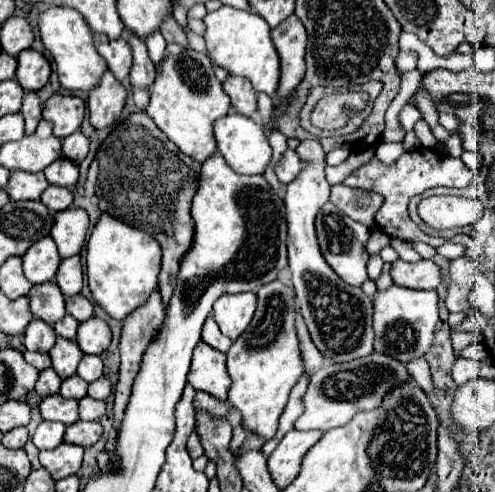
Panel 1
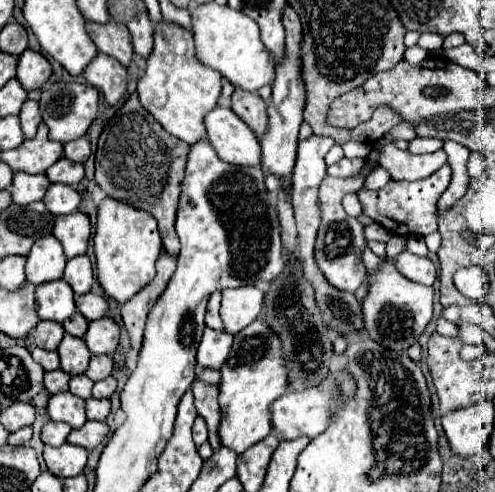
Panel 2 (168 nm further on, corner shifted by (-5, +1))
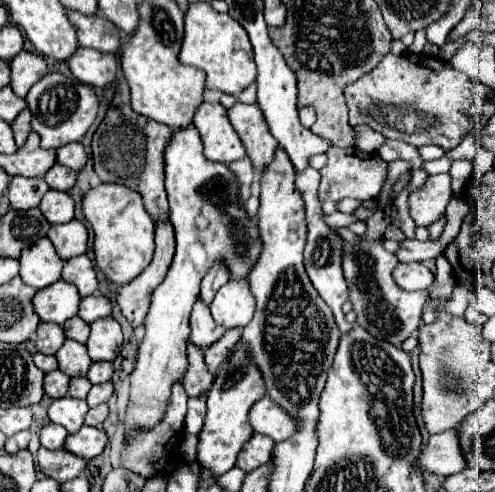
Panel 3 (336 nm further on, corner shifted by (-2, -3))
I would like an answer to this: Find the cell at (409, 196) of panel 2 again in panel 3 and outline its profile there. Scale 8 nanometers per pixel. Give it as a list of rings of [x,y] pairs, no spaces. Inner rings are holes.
[[[430,175],[424,187],[418,187],[408,197],[408,209],[418,211],[412,215],[416,225],[429,227],[445,214],[446,205],[452,199],[450,175]]]

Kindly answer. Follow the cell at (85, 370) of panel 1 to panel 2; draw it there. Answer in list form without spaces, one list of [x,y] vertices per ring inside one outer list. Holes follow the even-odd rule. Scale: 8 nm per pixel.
[[[93,355],[85,375],[91,381],[101,381],[101,379],[109,377],[111,371],[113,371],[113,357],[111,355]]]

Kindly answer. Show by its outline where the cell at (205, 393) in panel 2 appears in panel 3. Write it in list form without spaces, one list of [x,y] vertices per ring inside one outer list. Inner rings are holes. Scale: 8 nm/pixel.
[[[188,343],[188,371],[182,379],[182,385],[188,397],[200,397],[212,389],[214,377],[208,373],[204,365],[204,351]]]

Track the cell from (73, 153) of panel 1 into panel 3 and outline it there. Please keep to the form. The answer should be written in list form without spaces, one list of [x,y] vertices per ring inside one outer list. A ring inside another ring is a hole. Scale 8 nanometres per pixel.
[[[68,143],[64,147],[58,149],[58,157],[56,161],[64,167],[70,167],[74,171],[80,171],[84,165],[86,165],[86,151],[84,151],[84,145],[82,143]]]

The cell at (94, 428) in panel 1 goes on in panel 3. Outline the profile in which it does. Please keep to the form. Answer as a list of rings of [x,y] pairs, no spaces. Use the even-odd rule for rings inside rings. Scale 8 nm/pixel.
[[[84,425],[78,433],[66,437],[64,449],[72,451],[74,455],[80,455],[84,459],[92,459],[92,457],[102,453],[106,441],[108,441],[108,437],[106,437],[106,433],[102,429]]]

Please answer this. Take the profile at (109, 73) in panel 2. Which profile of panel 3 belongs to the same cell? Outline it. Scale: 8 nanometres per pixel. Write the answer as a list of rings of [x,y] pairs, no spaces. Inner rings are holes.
[[[82,47],[70,57],[68,65],[72,75],[80,83],[90,87],[102,87],[102,89],[112,85],[118,71],[118,63],[114,55],[106,55],[106,53],[100,53],[94,49],[82,49]]]

